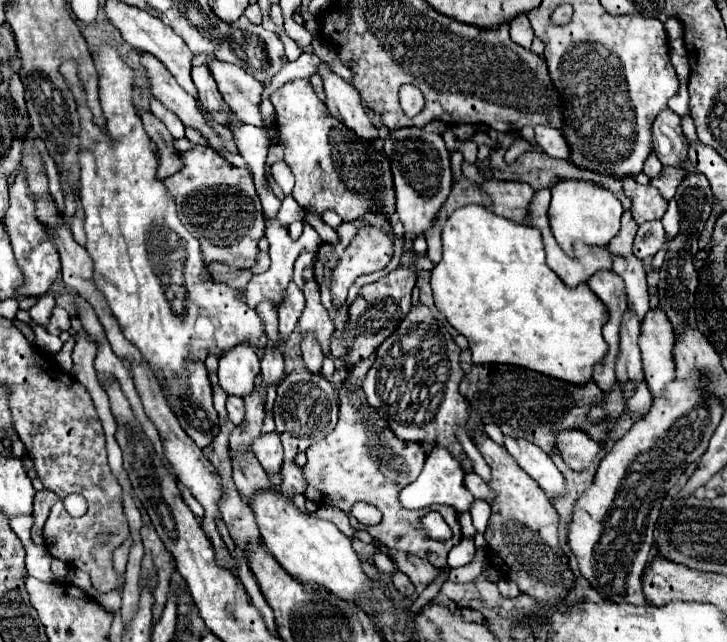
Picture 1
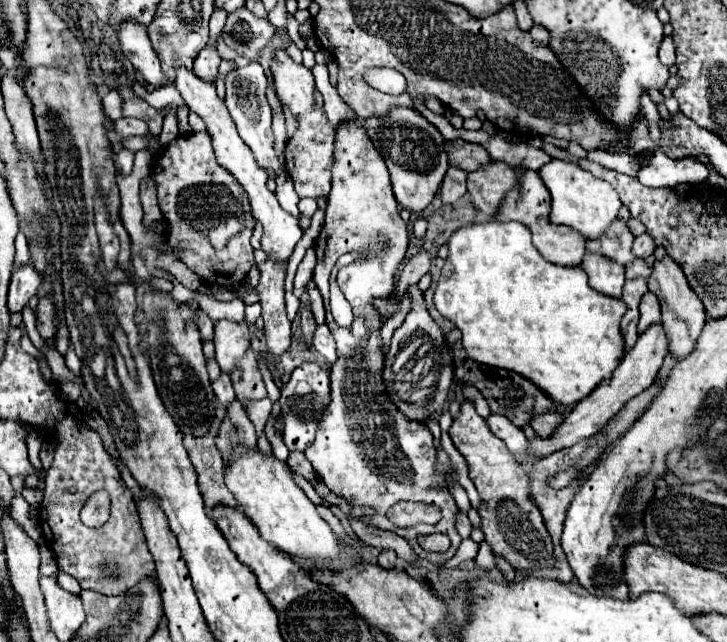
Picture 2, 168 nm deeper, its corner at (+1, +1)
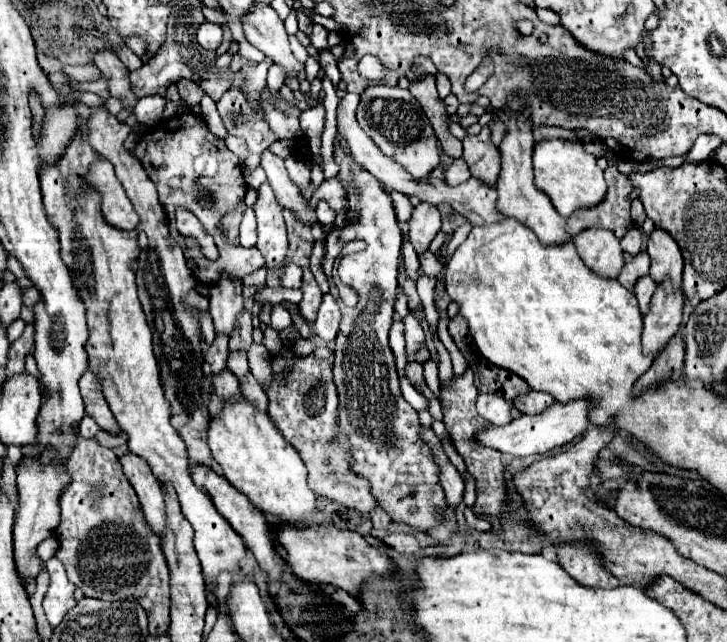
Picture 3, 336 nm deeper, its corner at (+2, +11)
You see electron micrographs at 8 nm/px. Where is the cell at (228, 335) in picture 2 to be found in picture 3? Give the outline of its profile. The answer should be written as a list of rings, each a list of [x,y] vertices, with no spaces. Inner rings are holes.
[[[219,277],[215,285],[209,287],[209,313],[215,323],[217,333],[231,335],[237,313],[243,309],[243,283],[235,277]]]

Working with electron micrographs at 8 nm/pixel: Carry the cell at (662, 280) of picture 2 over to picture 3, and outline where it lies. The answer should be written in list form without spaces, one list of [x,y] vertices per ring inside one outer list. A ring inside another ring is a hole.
[[[655,227],[647,241],[647,253],[651,257],[651,277],[655,283],[661,283],[665,277],[673,281],[675,287],[681,287],[683,273],[683,255],[677,241],[663,229]]]

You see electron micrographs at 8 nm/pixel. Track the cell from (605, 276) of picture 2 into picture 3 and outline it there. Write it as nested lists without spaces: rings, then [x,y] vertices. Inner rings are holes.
[[[583,229],[573,237],[573,245],[583,263],[603,277],[617,277],[623,267],[619,239],[609,229]]]

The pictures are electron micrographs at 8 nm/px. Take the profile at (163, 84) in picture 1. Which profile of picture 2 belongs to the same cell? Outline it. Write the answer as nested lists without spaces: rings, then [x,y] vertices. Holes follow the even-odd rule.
[[[128,19],[128,23],[122,23],[118,31],[120,47],[124,55],[130,59],[134,69],[144,77],[144,81],[156,89],[172,85],[170,79],[160,69],[160,59],[148,39],[146,27],[140,25],[134,19]]]

